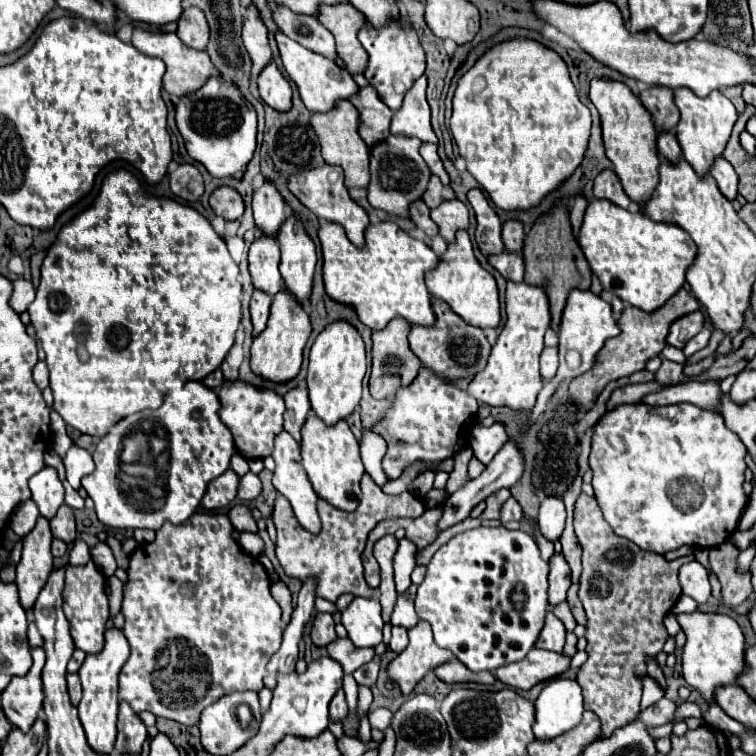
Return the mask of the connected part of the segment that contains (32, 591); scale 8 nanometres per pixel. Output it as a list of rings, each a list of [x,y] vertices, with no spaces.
[[[39,516],[35,528],[23,536],[23,554],[17,564],[17,578],[15,584],[19,588],[19,600],[23,608],[31,608],[45,578],[53,570],[53,556],[51,556],[51,530],[49,520]]]

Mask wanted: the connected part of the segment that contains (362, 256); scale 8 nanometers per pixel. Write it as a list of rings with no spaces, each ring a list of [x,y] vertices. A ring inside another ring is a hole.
[[[323,222],[319,240],[323,248],[323,280],[327,294],[333,300],[353,304],[365,326],[383,330],[393,318],[405,318],[409,324],[417,326],[435,324],[431,294],[425,288],[423,276],[435,270],[439,258],[425,242],[405,234],[393,222],[371,224],[365,230],[363,248],[353,246],[339,224]]]

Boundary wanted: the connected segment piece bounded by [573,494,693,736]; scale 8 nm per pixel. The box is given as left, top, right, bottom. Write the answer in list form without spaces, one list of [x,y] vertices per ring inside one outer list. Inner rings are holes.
[[[581,494],[575,502],[575,534],[583,546],[583,574],[579,586],[579,598],[587,612],[587,662],[579,668],[577,682],[583,688],[585,710],[593,710],[603,724],[603,736],[609,736],[615,728],[629,724],[641,712],[641,680],[639,676],[645,674],[645,658],[655,656],[663,650],[667,640],[667,628],[663,618],[667,612],[673,610],[681,596],[681,586],[677,580],[679,566],[691,562],[693,556],[681,556],[677,560],[667,560],[663,554],[645,552],[637,544],[619,538],[611,526],[605,522],[601,508],[593,496]]]

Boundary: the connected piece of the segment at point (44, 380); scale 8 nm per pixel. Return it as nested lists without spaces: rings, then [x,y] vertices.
[[[37,362],[37,366],[33,368],[33,380],[39,388],[47,388],[49,384],[49,372],[47,372],[47,366],[45,362]]]

